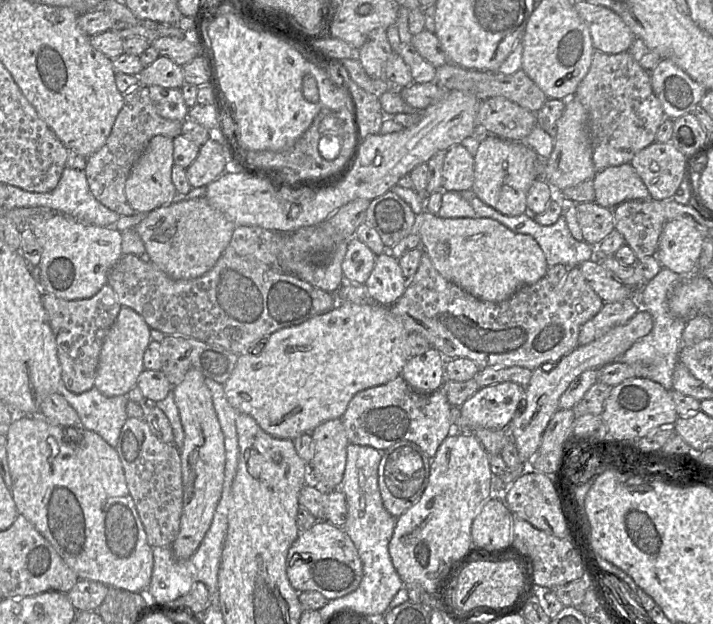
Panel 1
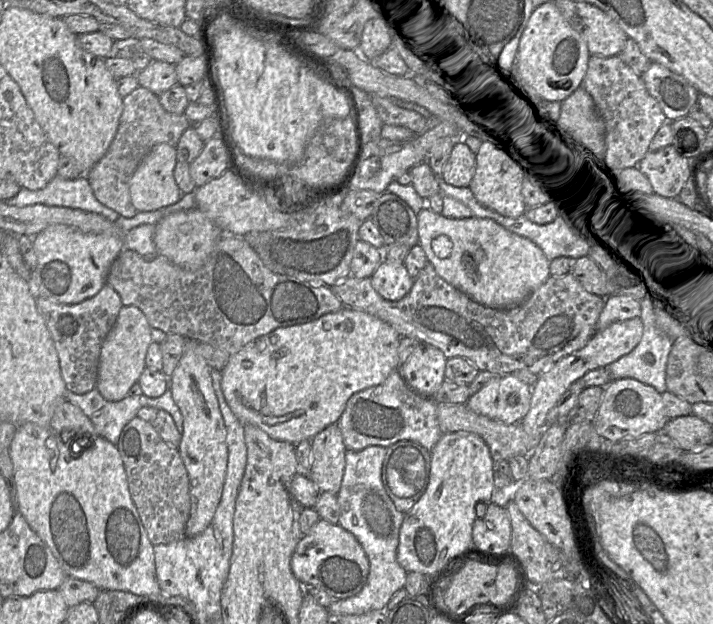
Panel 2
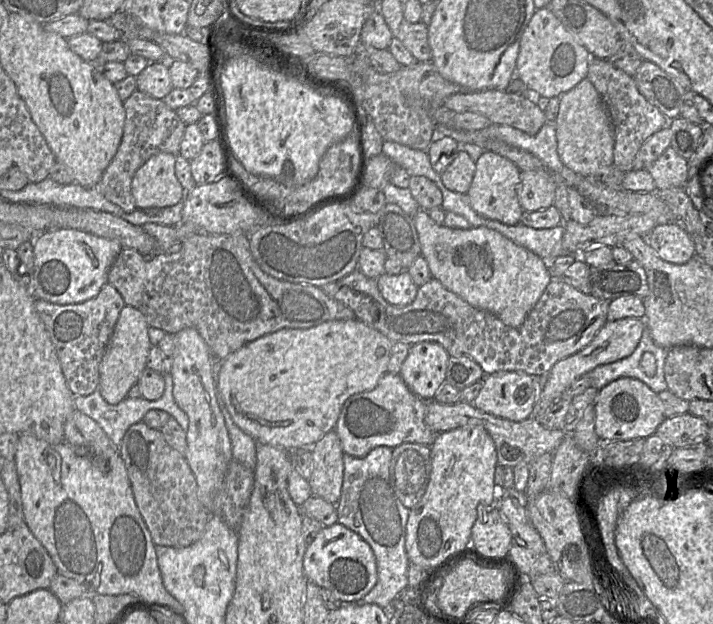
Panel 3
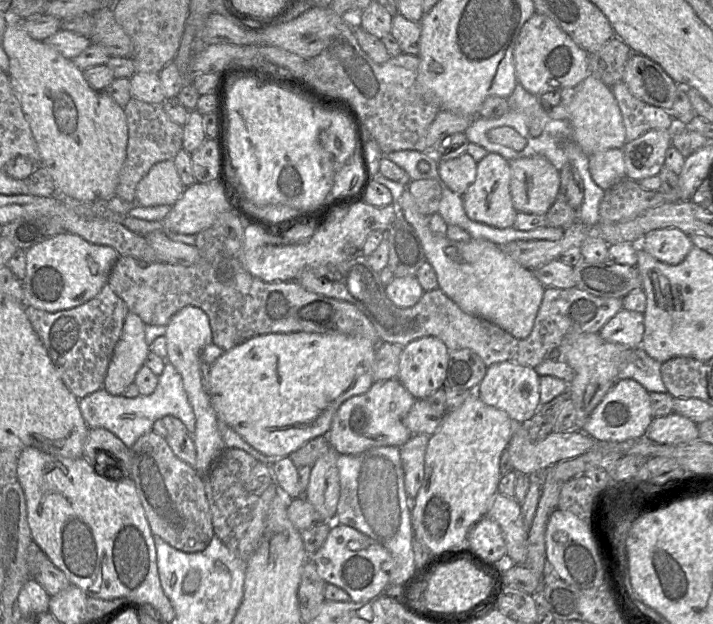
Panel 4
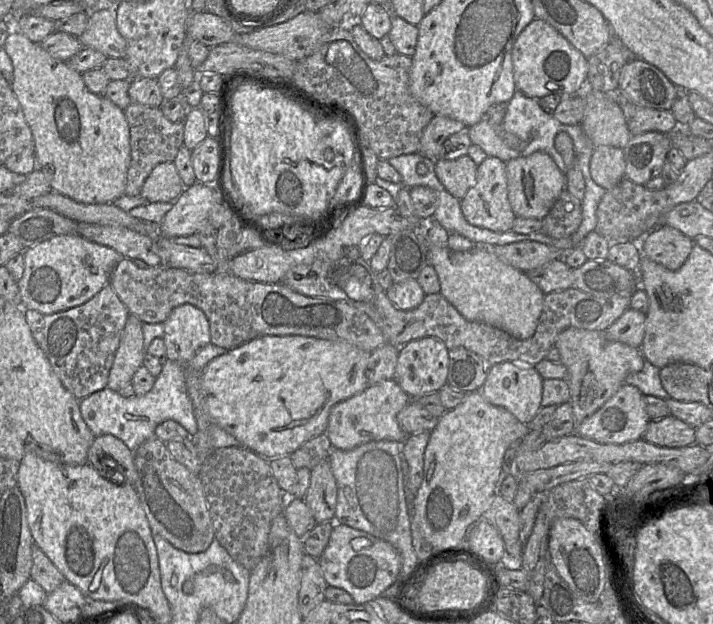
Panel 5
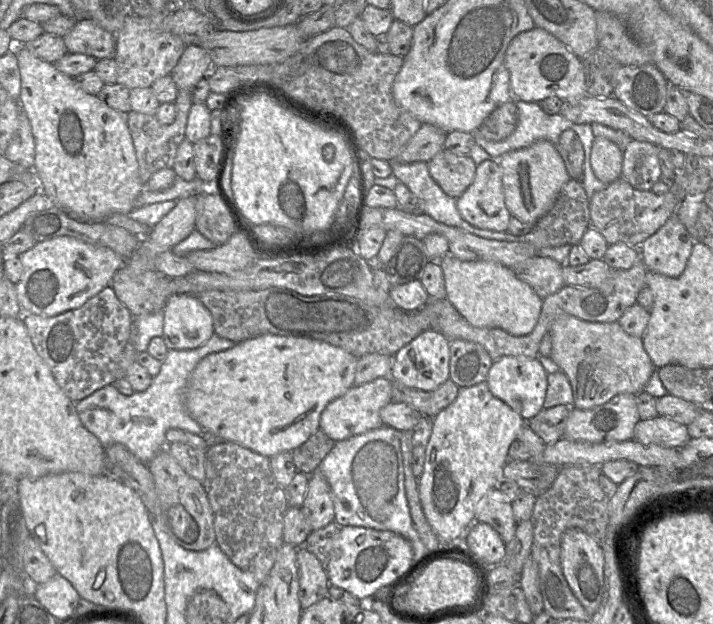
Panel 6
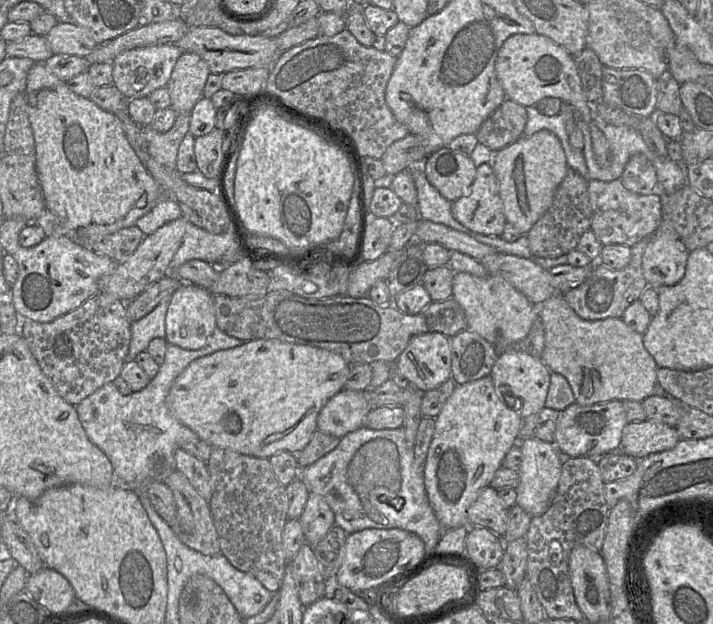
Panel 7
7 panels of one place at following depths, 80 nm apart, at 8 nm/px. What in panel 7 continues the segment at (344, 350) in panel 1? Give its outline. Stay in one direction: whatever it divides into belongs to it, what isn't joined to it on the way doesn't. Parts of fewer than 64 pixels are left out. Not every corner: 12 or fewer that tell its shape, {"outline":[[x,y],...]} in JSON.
{"outline":[[254,339],[193,360],[171,414],[213,447],[303,450],[350,364]]}

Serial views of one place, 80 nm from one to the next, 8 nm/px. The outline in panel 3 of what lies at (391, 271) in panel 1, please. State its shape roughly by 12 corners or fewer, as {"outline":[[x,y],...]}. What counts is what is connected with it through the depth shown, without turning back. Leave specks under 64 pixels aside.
{"outline":[[407,270],[382,274],[377,285],[395,306],[411,304],[418,291]]}

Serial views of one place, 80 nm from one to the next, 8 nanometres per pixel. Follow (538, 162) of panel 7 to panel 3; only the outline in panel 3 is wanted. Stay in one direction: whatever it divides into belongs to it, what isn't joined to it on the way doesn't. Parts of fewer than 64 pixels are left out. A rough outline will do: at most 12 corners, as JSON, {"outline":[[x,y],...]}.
{"outline":[[520,171],[517,196],[524,211],[554,202],[549,172]]}

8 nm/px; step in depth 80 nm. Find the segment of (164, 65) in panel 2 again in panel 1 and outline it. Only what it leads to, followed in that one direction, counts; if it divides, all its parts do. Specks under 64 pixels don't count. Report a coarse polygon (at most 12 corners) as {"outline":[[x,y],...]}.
{"outline":[[159,56],[138,75],[141,85],[181,89],[182,66]]}

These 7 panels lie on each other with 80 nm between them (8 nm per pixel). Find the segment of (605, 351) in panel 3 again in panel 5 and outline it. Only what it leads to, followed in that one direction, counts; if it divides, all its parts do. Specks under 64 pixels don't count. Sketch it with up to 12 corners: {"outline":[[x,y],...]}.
{"outline":[[628,308],[604,332],[640,348],[646,314]]}

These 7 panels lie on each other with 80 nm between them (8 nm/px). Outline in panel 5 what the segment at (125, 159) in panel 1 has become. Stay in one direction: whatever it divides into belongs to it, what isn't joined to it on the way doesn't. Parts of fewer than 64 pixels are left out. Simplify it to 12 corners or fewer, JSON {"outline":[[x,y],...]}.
{"outline":[[160,107],[124,110],[131,161],[126,196],[138,196],[152,170],[174,162],[184,121]]}

